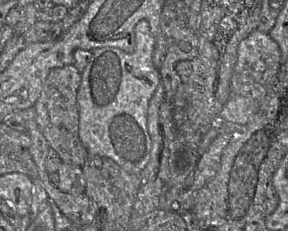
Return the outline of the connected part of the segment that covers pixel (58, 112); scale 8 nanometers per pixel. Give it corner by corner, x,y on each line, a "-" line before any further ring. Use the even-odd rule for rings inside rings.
73,64
52,69
33,107
36,111
36,123
39,129
62,162
83,167
89,153
79,138
77,91
80,83
81,73

